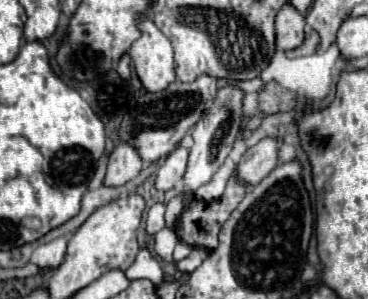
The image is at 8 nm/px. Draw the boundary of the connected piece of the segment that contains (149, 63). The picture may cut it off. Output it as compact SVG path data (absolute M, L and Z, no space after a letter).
M144 17L138 27L142 29L142 37L136 39L128 51L134 69L146 91L164 91L176 81L172 45L150 17Z

